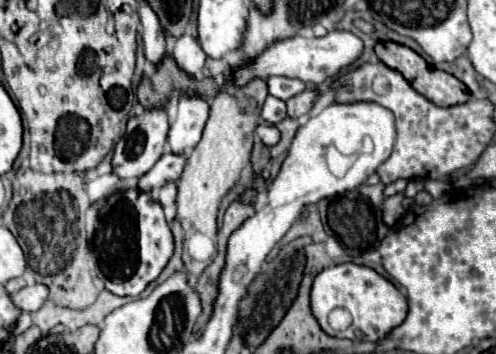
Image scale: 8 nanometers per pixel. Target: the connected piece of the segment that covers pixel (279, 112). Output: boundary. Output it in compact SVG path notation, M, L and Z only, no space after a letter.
M272 95L266 97L264 101L264 109L262 109L262 119L268 123L278 123L280 119L286 117L286 103L282 99L276 99Z

